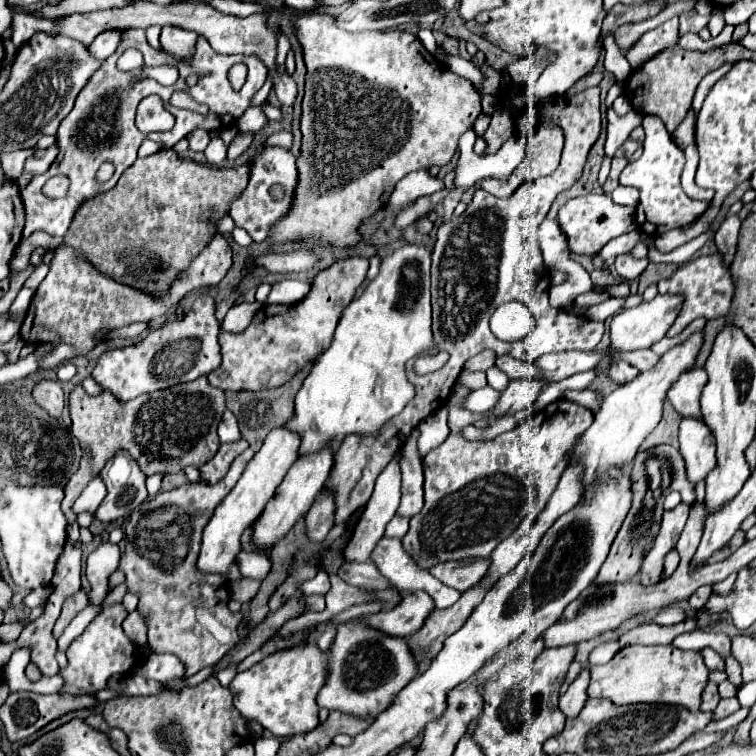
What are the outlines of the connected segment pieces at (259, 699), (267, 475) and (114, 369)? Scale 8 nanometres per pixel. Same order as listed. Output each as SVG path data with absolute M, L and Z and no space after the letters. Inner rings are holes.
M307 644L307 648L299 648L299 652L279 652L279 656L269 656L263 660L263 664L255 664L255 668L249 668L247 672L233 678L229 684L229 690L233 692L233 706L241 712L243 718L257 720L275 736L297 736L315 730L319 724L319 708L315 708L315 696L327 676L327 656L329 652L321 652L315 644Z
M287 426L273 428L267 434L261 450L249 460L249 464L247 464L243 476L239 478L237 486L219 504L219 508L213 514L213 518L209 520L209 524L203 530L201 554L199 554L199 560L197 560L197 568L201 572L217 572L217 574L229 576L230 581L242 577L237 564L237 556L241 552L239 538L241 538L243 530L263 512L265 504L273 498L277 486L283 482L287 470L299 458L299 454L297 454L299 452L299 444L301 444L301 436L297 432L287 430Z
M201 294L197 296L197 300L191 304L191 308L187 310L185 318L181 322L169 322L157 330L151 330L139 344L131 344L131 346L123 346L123 348L115 348L115 350L107 350L99 360L97 366L93 370L93 378L107 390L111 390L119 400L127 402L133 400L141 394L147 392L155 392L161 388L169 388L175 384L183 384L183 382L193 382L199 376L207 376L211 374L217 366L219 366L219 322L215 318L215 302L209 294Z

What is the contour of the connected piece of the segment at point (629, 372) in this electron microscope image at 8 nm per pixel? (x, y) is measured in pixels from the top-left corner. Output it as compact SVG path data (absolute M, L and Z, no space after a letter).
M611 362L607 376L615 382L615 384L627 384L631 382L635 376L639 374L639 370L627 362Z

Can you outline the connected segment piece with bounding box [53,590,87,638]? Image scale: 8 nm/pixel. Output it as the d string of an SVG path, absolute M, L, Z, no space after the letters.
M77 590L75 594L67 596L67 600L63 602L63 608L61 608L61 616L57 618L55 628L53 628L55 638L59 638L59 634L65 630L65 626L69 624L69 620L73 620L85 606L87 606L87 594L85 594L85 590Z

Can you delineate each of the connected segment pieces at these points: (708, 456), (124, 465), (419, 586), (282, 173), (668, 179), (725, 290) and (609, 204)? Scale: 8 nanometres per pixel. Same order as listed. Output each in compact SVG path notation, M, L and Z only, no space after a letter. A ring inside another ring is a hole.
M683 418L679 426L679 444L681 444L681 454L687 464L687 476L693 484L699 480L705 480L707 472L715 466L715 438L711 436L709 428L703 428L703 422L697 418Z
M117 452L101 470L101 478L107 486L107 496L95 512L95 518L101 522L113 522L131 514L147 498L145 476L127 452Z
M383 536L371 552L371 562L391 584L399 584L403 592L425 590L435 600L435 606L439 610L453 606L461 596L461 592L447 588L429 572L423 572L423 568L415 568L415 562L403 550L399 538Z
M265 146L261 152L257 152L253 156L253 160L247 164L249 166L249 184L247 188L241 192L241 196L237 200L231 202L229 208L229 216L233 218L235 226L245 228L249 232L249 236L253 238L253 242L263 242L267 238L267 232L271 228L271 224L275 224L277 220L281 220L293 200L293 188L297 184L297 168L295 168L295 156L281 146ZM279 184L283 186L285 194L281 200L271 196L271 188Z
M643 116L643 130L645 130L645 142L643 142L643 156L629 164L621 174L619 174L619 184L621 186L633 186L639 190L641 198L637 204L637 226L645 234L657 236L659 230L671 230L671 228L681 228L685 224L691 224L697 220L707 208L709 202L697 202L691 200L683 188L681 188L681 170L683 170L683 150L671 140L671 134L663 128L663 122L655 116Z
M721 254L713 256L699 256L693 262L681 264L669 278L659 280L659 292L675 292L685 294L683 308L675 320L675 324L669 328L666 337L673 338L679 335L687 325L697 318L719 318L725 316L731 308L731 296L733 296L733 282L729 278L729 270L721 262Z
M585 194L565 202L557 212L557 222L563 236L567 238L569 252L579 256L597 256L609 240L635 230L631 208L615 204L611 196L605 196L605 194Z

